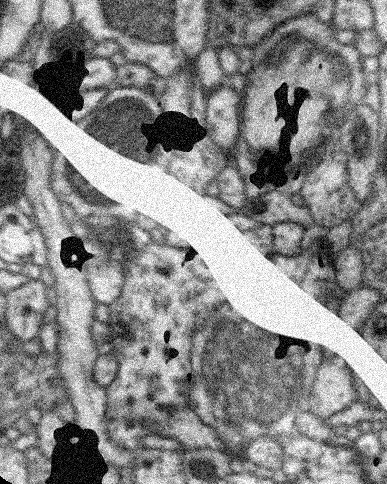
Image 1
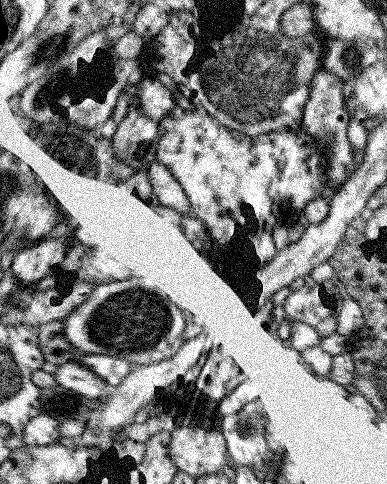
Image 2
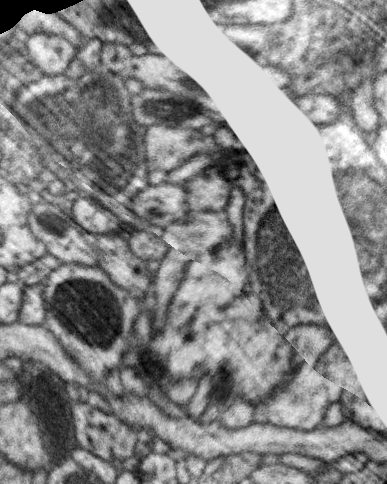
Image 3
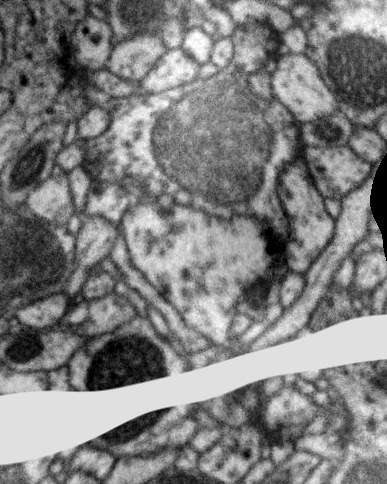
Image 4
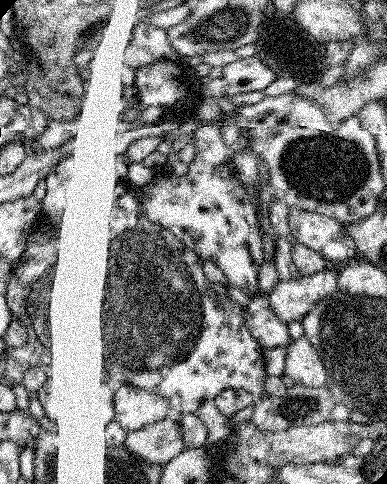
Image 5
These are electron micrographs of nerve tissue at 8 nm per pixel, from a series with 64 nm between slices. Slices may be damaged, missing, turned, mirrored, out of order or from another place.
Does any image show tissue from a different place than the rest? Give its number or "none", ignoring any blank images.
none

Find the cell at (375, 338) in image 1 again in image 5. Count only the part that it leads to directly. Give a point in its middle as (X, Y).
(158, 442)

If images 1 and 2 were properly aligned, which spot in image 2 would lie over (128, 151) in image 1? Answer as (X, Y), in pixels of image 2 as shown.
(150, 311)

